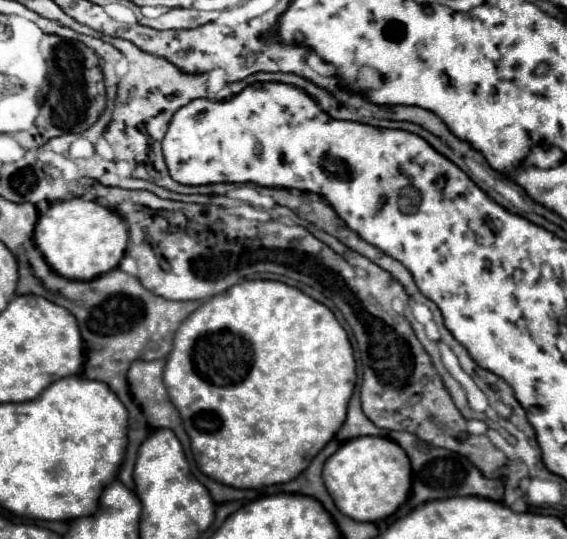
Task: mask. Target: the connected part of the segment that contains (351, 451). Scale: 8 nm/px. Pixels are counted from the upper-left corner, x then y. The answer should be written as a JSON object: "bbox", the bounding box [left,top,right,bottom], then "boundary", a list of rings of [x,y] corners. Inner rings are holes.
{"bbox":[322,436,410,522],"boundary":[[[360,436],[344,442],[324,464],[322,478],[336,508],[356,522],[388,518],[406,500],[410,490],[410,462],[406,452],[384,436]]]}

